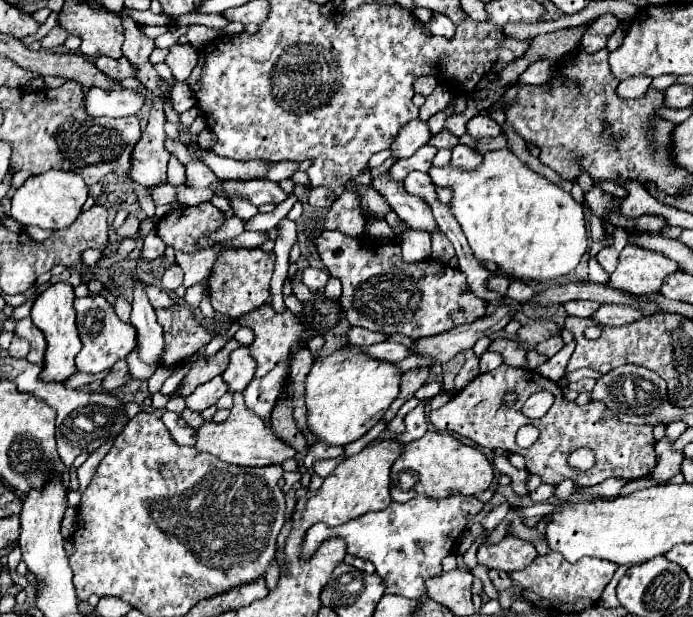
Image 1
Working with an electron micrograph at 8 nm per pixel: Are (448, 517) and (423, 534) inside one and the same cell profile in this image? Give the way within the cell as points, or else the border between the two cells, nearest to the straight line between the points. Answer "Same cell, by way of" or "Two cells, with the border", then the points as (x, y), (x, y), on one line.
Same cell, by way of (445, 514)

